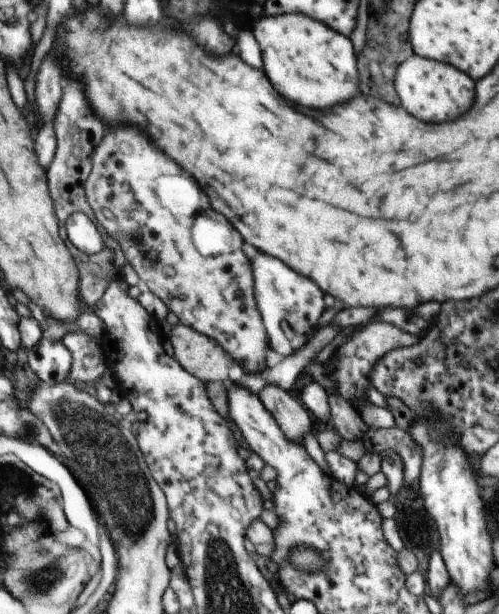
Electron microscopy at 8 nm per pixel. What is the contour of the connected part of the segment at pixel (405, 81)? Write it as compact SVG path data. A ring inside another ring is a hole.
M415 54L397 66L393 87L401 107L425 123L449 123L461 117L473 105L473 81L463 71L451 64Z

